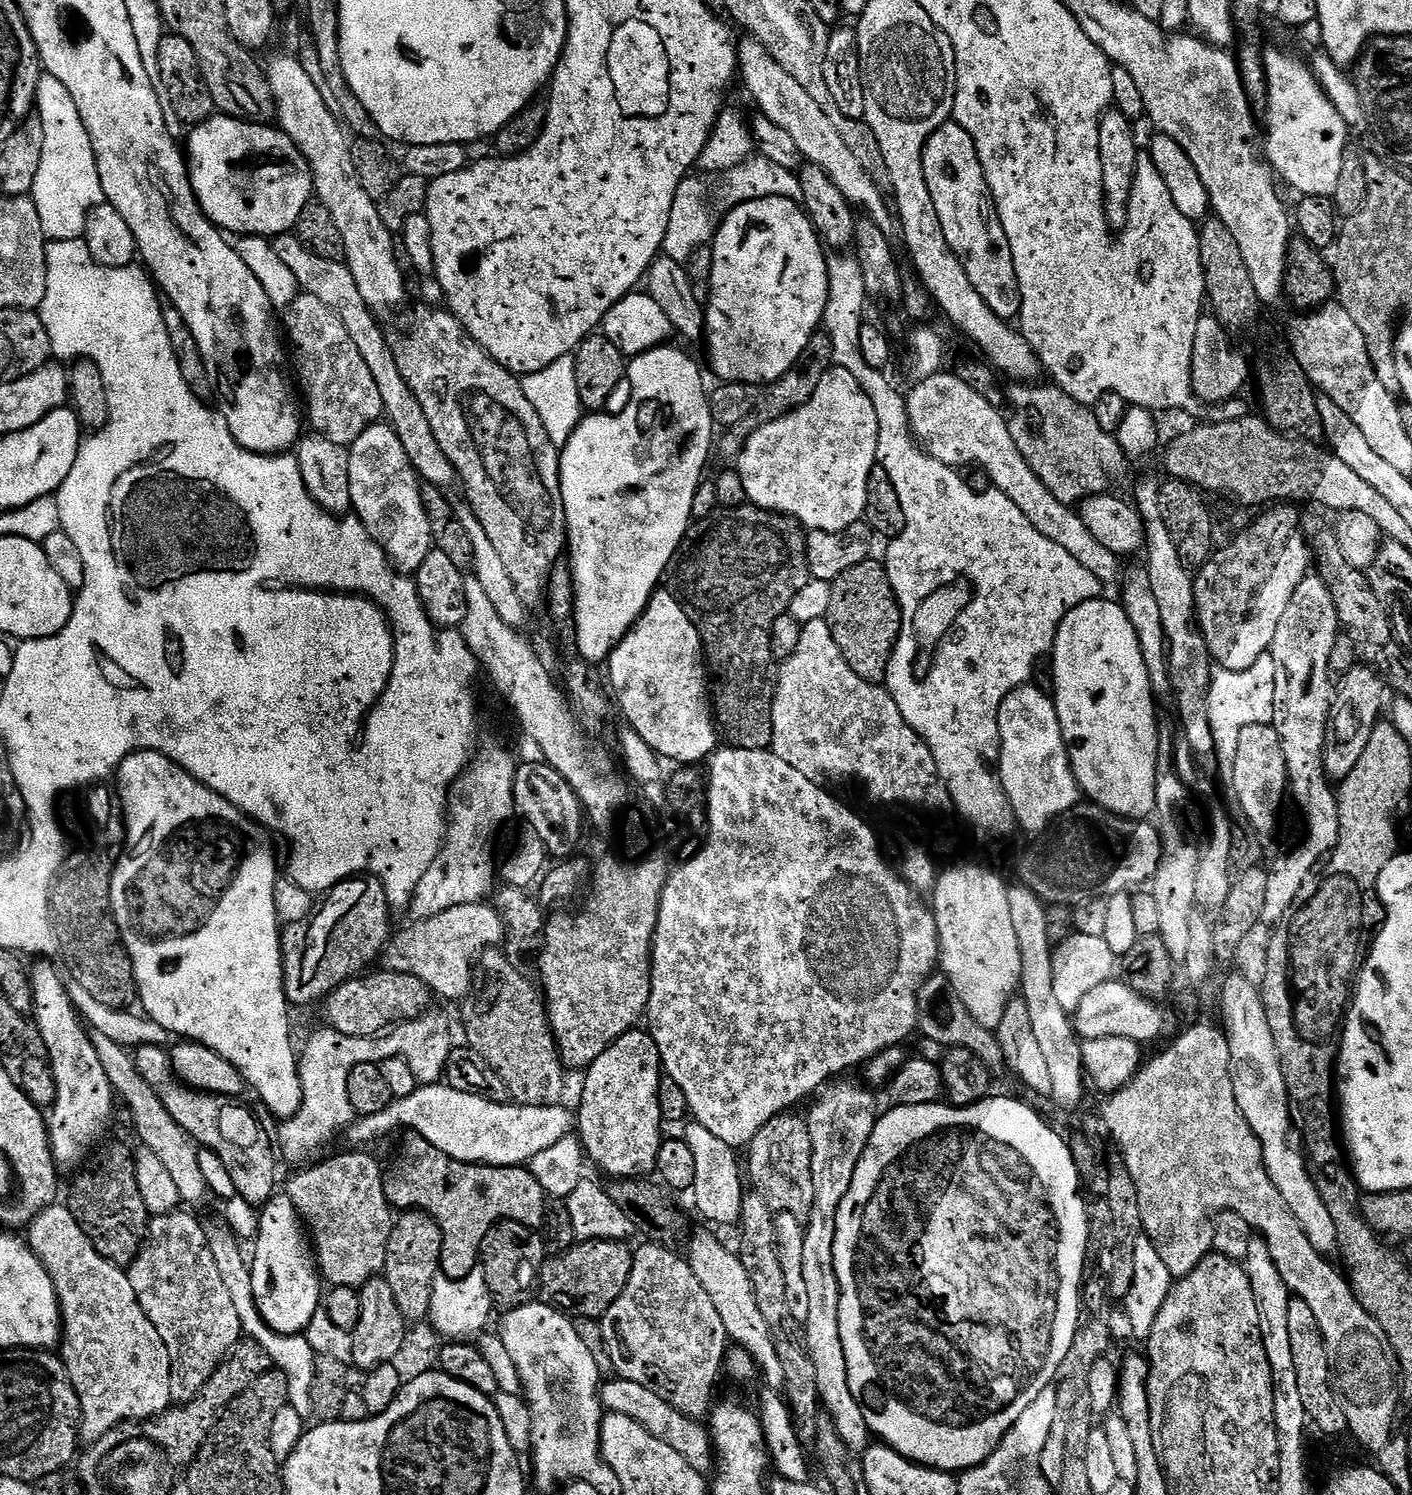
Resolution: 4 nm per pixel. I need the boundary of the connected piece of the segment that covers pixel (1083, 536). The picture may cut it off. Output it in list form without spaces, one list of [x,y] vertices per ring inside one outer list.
[[[941,370],[935,376],[923,377],[919,382],[921,384],[913,386],[912,393],[907,393],[906,403],[915,439],[923,445],[929,456],[934,457],[938,462],[949,464],[954,469],[959,469],[960,464],[977,464],[978,467],[984,468],[985,474],[996,483],[993,484],[995,491],[1008,495],[1010,502],[1014,502],[1014,506],[1018,506],[1018,510],[1022,510],[1022,514],[1026,514],[1028,521],[1043,536],[1050,538],[1050,542],[1058,542],[1058,546],[1062,546],[1062,550],[1066,550],[1066,554],[1078,558],[1078,562],[1085,564],[1097,576],[1101,585],[1108,586],[1111,580],[1118,579],[1119,581],[1121,579],[1121,557],[1106,550],[1106,546],[1102,546],[1102,542],[1098,542],[1098,538],[1094,538],[1094,534],[1090,534],[1079,511],[1073,505],[1063,504],[1058,498],[1054,498],[1054,494],[1040,481],[1038,474],[1034,474],[1034,470],[1026,462],[1026,458],[1022,458],[1018,446],[1014,446],[1014,438],[1010,438],[1005,413],[1003,411],[1000,413],[991,404],[993,401],[989,397],[966,386],[966,382],[962,382],[962,378],[958,374],[952,373],[951,376],[948,370]]]

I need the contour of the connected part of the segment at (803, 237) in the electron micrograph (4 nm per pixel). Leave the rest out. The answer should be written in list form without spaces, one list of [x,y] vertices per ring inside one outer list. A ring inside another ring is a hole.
[[[787,195],[767,196],[740,204],[720,221],[710,245],[714,266],[706,301],[706,341],[713,370],[729,384],[767,386],[782,378],[786,370],[799,362],[824,319],[829,257],[824,256],[825,245],[808,213],[795,199],[788,199]]]

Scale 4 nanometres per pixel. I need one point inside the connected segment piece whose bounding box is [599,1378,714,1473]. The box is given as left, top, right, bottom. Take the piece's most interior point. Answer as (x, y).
(692, 1438)

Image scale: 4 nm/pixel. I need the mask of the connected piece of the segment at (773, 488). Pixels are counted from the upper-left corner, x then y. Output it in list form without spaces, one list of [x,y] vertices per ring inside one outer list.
[[[833,366],[818,382],[818,390],[814,390],[810,402],[769,424],[759,425],[749,434],[738,457],[742,486],[746,486],[749,501],[758,508],[791,516],[812,532],[844,532],[851,524],[865,519],[870,474],[878,466],[879,441],[878,414],[870,398],[864,395],[863,386],[850,370]]]

